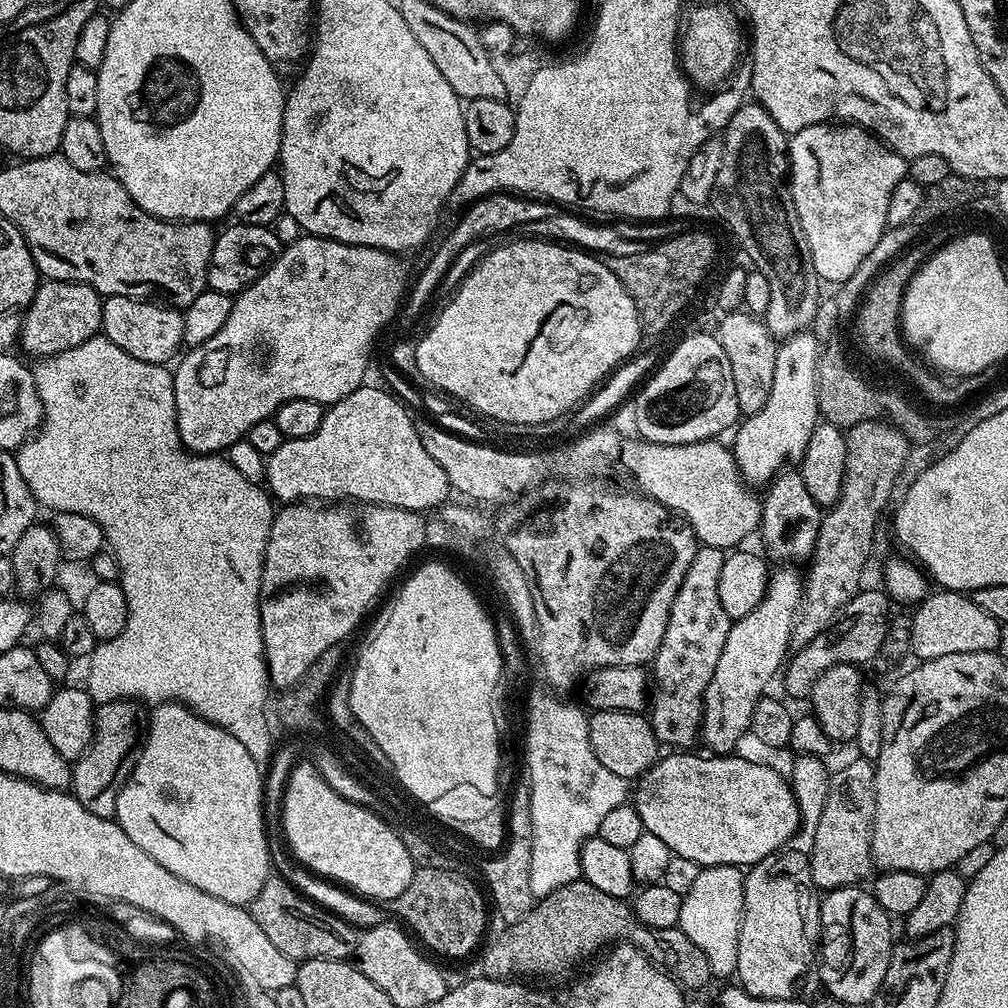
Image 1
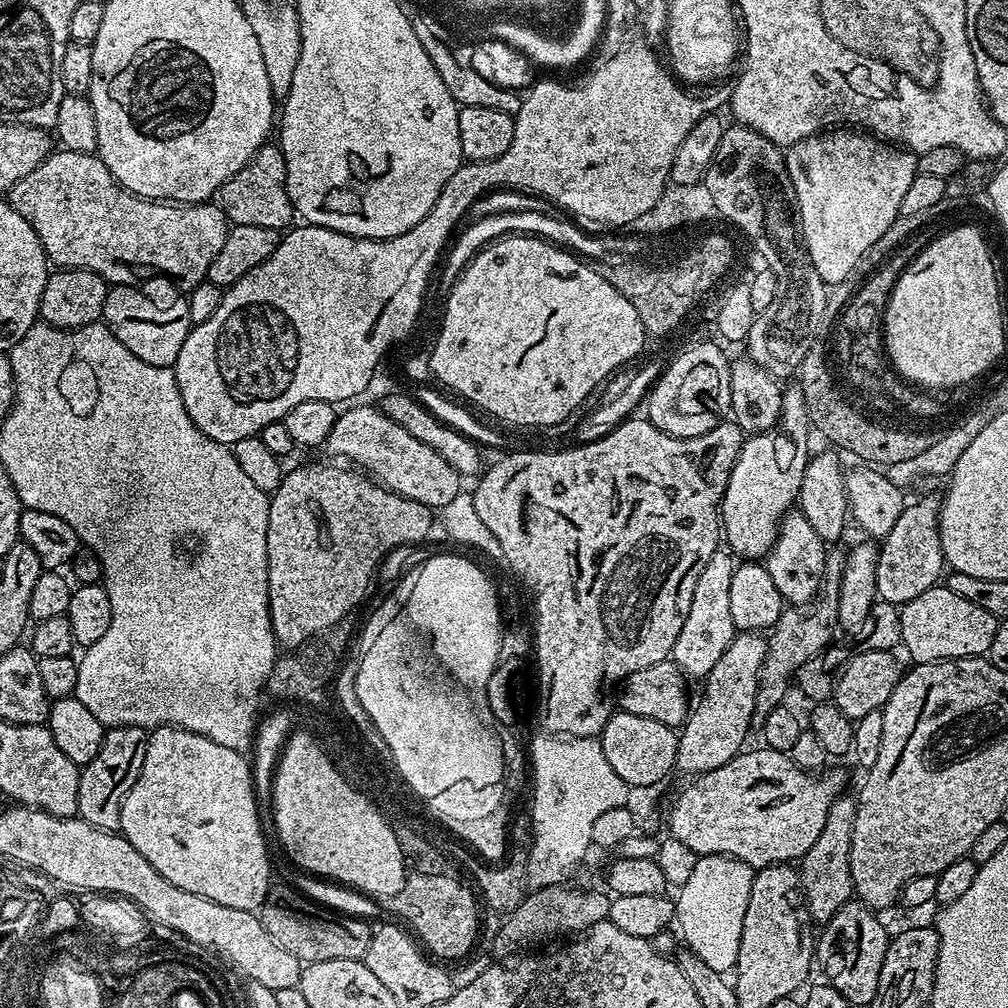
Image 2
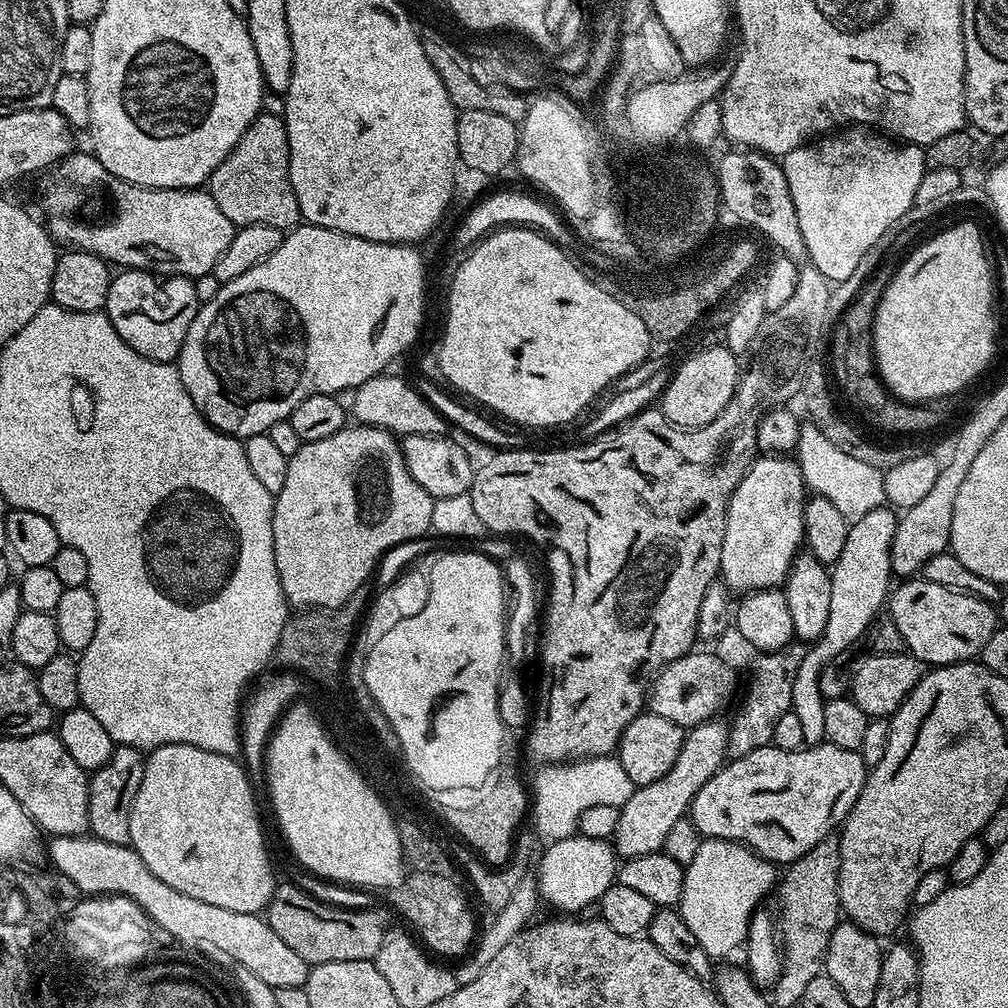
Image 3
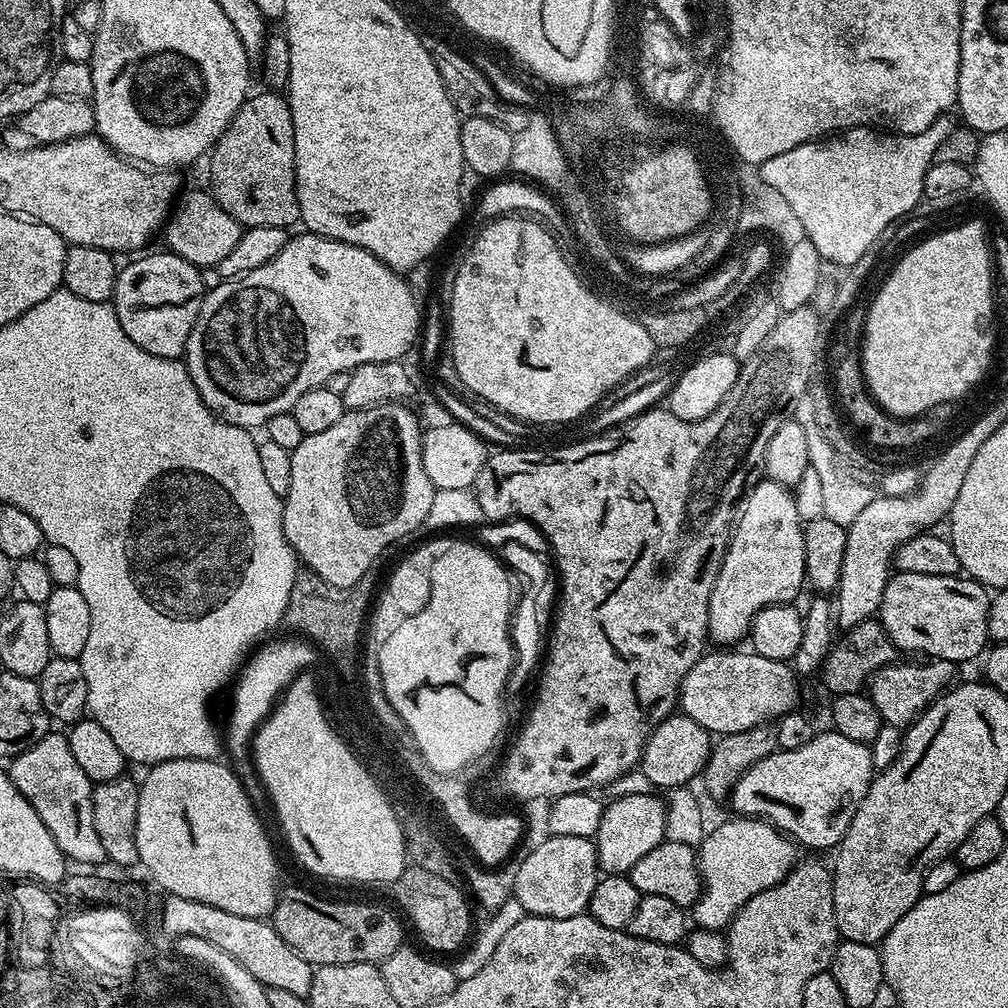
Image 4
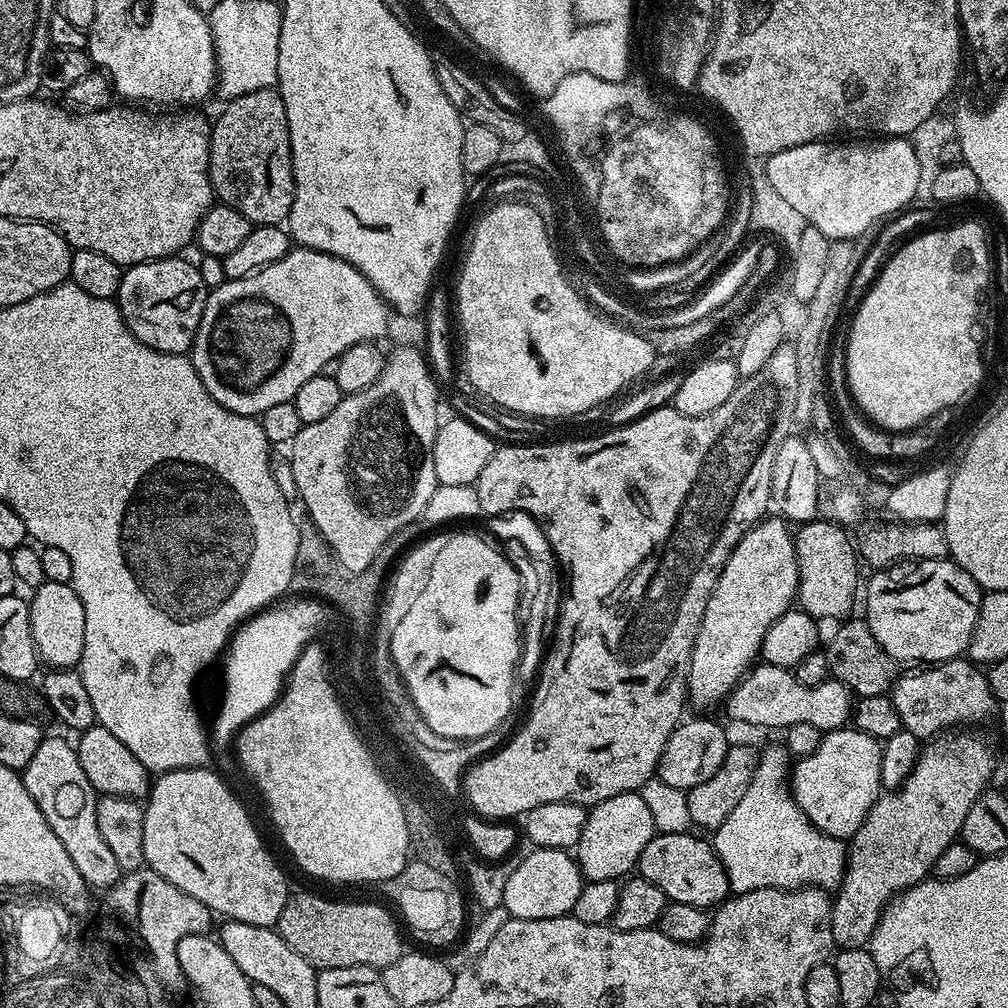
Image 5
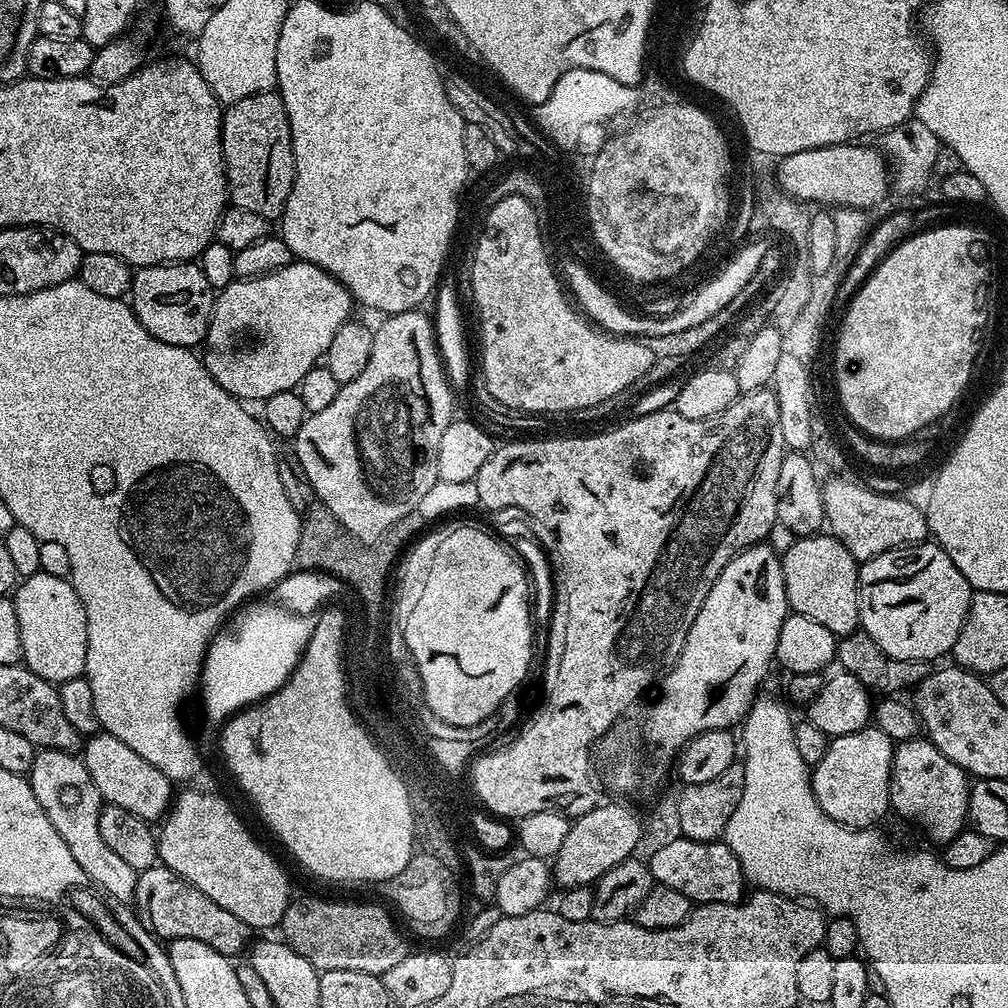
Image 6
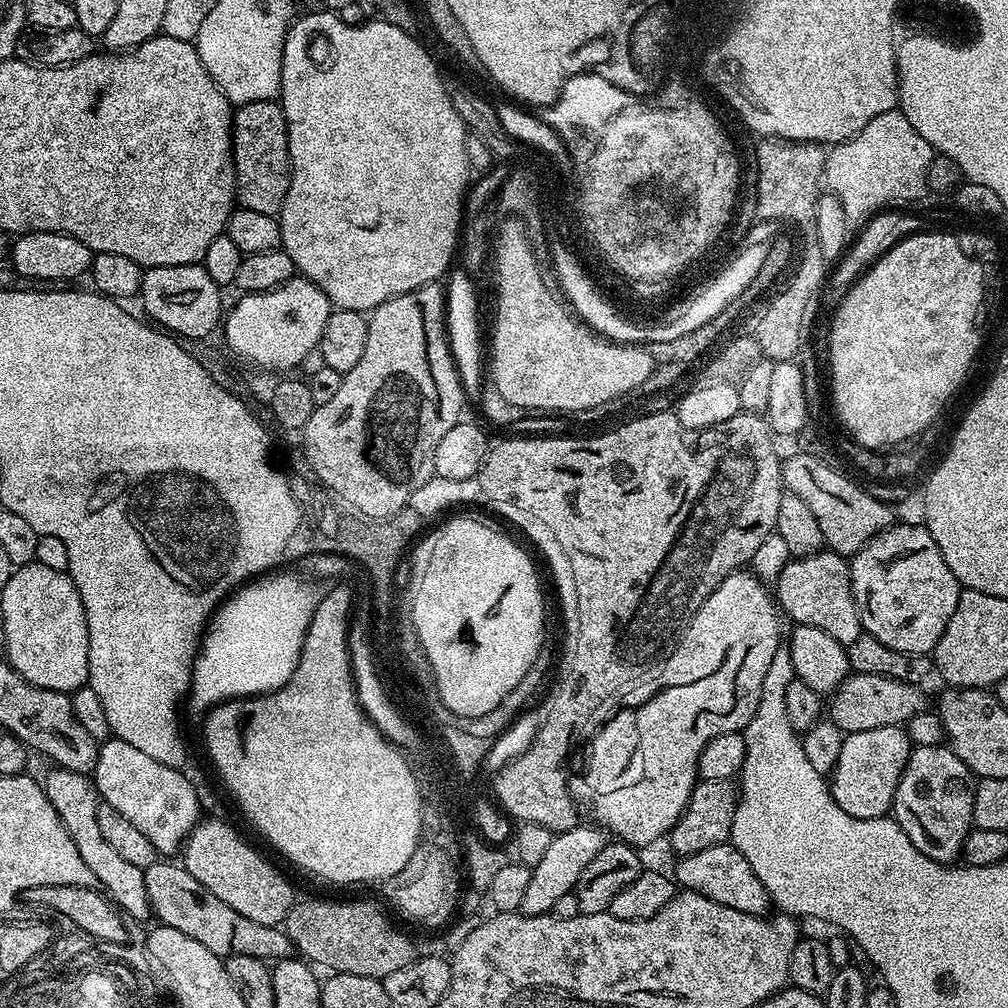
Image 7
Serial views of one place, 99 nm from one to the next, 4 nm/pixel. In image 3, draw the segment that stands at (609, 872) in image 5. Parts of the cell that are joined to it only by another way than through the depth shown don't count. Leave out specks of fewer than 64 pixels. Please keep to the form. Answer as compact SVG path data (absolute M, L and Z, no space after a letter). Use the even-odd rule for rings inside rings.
M713 718L684 733L682 750L678 758L658 782L639 785L625 804L619 805L620 817L614 837L614 845L621 857L654 854L665 847L668 835L677 831L681 820L689 815L694 794L710 782L714 773L723 768L728 756L728 727L723 719Z

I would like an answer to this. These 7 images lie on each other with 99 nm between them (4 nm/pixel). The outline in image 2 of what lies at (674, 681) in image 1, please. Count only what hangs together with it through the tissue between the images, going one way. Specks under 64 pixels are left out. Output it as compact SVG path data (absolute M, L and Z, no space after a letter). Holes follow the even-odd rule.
M717 550L710 562L706 562L706 570L698 574L698 586L694 586L694 599L690 602L690 614L686 614L686 622L682 622L682 631L672 647L670 657L673 664L680 667L685 677L700 676L706 678L710 670L726 654L730 642L738 633L734 626L734 618L730 618L730 582L734 578L737 561L728 550Z

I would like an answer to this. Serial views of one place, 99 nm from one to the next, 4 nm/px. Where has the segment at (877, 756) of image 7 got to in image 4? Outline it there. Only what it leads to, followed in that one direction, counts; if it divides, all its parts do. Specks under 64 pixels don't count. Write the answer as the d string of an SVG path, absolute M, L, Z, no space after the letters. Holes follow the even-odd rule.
M835 730L827 731L817 731L816 736L798 750L777 750L754 762L754 766L750 766L750 770L746 770L746 774L742 774L742 778L738 778L738 782L732 788L730 803L736 811L733 813L740 818L767 820L785 836L795 840L797 845L835 849L846 830L850 830L850 822L854 822L854 814L858 806L862 806L862 798L866 798L866 790L872 785L874 769L872 749L869 745L854 742Z

